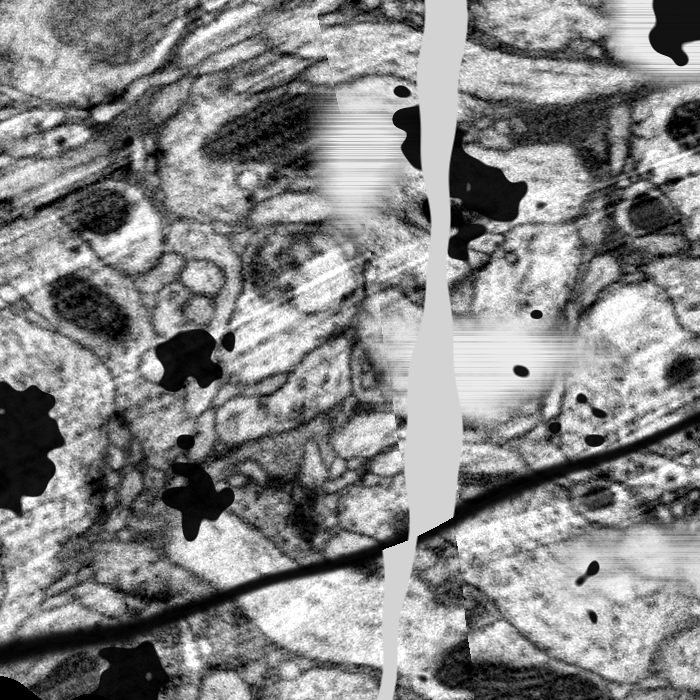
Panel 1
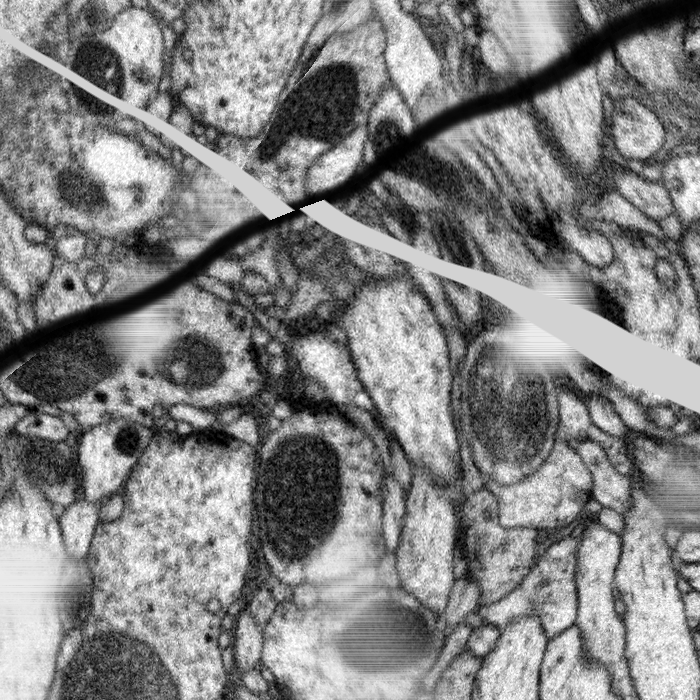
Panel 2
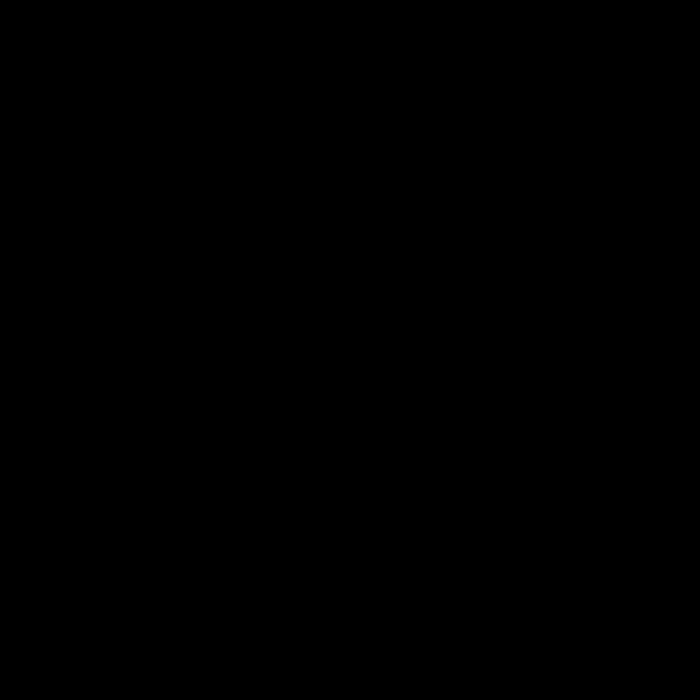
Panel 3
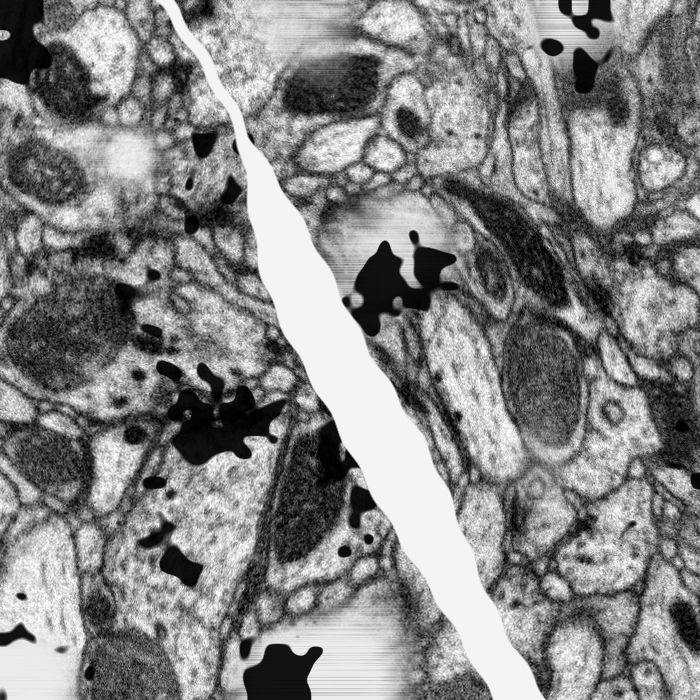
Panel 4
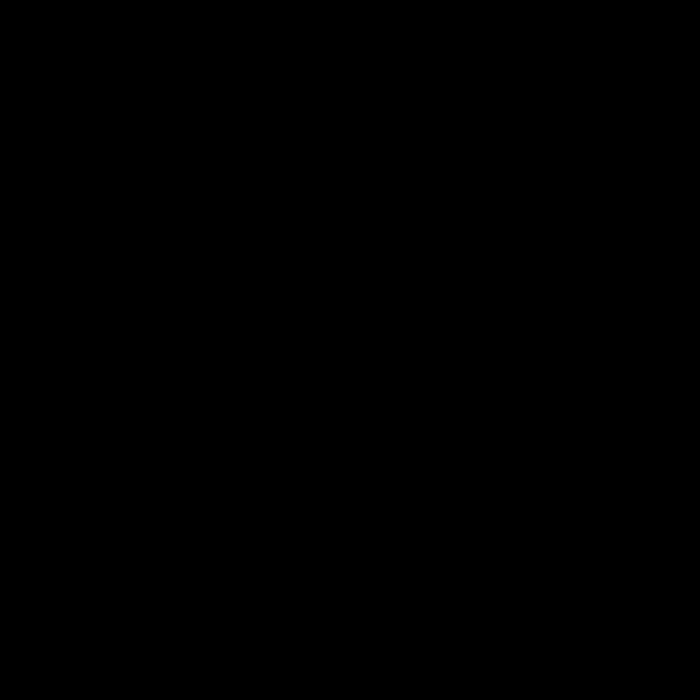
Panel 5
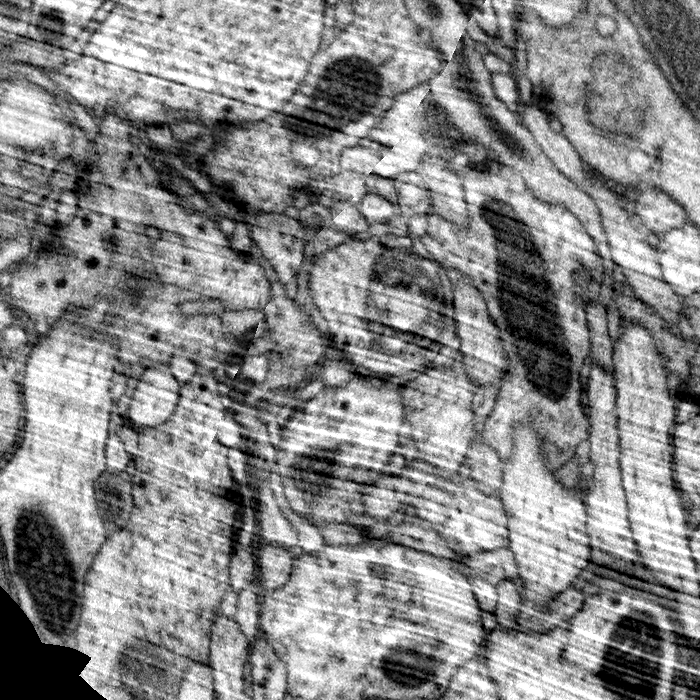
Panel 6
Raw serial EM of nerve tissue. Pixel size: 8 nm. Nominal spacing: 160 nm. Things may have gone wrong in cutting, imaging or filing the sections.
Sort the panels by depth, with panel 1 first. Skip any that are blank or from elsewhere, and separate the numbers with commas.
1, 6, 2, 4

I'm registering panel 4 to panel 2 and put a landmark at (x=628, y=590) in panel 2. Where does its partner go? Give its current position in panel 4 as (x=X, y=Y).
(x=692, y=561)

